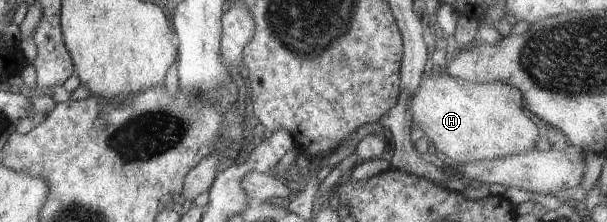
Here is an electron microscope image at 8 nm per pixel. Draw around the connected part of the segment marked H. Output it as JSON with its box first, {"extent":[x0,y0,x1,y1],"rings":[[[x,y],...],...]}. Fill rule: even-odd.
{"extent":[409,71,539,164],"rings":[[[441,71],[439,74],[439,77],[436,73],[430,75],[423,84],[419,83],[409,100],[412,122],[421,128],[426,139],[437,151],[445,154],[449,159],[453,159],[455,163],[466,164],[467,162],[526,154],[528,151],[534,150],[535,143],[539,139],[537,125],[525,115],[524,99],[517,88],[501,82],[464,82],[450,78],[445,71]]]}

